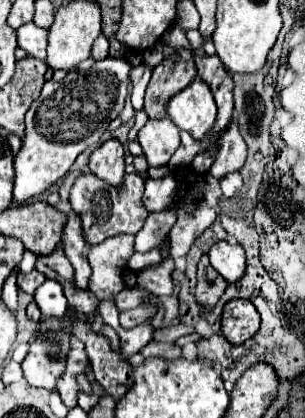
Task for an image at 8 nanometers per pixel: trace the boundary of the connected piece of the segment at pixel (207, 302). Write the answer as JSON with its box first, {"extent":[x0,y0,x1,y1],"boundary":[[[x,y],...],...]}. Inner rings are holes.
{"extent":[196,255,228,309],"boundary":[[[202,255],[198,263],[198,285],[196,285],[196,301],[204,309],[212,309],[220,295],[224,293],[228,281],[210,265],[208,255]]]}

